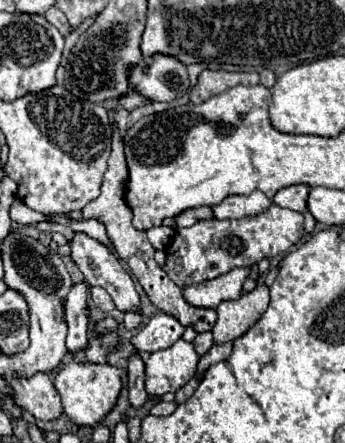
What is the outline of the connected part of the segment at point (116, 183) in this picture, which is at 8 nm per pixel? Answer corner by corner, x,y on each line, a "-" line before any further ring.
112,124
112,128
114,128
112,152
110,152
110,158
108,158
108,170
106,170
106,174
102,178
102,194
96,200
92,200
92,204
88,204
82,210
82,220
94,218
94,220
98,220
100,224
106,226
110,244
114,246
118,258
128,264
128,268
132,270
132,274
138,278
138,282
142,284
144,292
148,294
150,302
158,310
174,316
176,320
180,320
182,326
192,326
192,328
196,326
194,328
196,332
210,332
212,326
214,326
214,322
216,322
216,312
214,310
206,310
206,308
194,308
194,306
190,306
184,300
182,288
176,286
168,278
168,274
156,264
156,260
154,260
154,248
150,246
150,242
146,238
146,232
134,228
134,224
132,224
132,216
134,214
132,214
132,208
126,202
126,192
128,192
128,164
126,164
126,156
124,156
124,140
122,140
122,136
118,132
118,126

